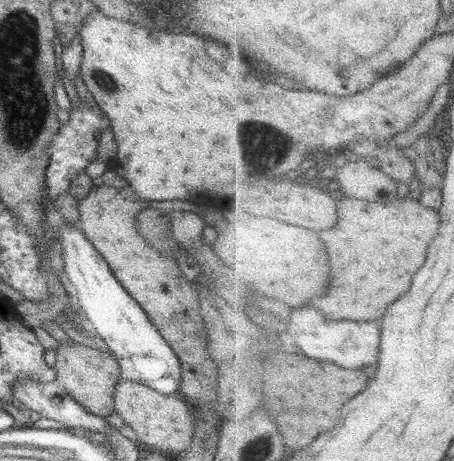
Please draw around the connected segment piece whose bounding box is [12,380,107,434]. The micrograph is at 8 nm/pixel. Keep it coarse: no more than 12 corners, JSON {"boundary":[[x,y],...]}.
{"boundary":[[57,380],[12,383],[13,401],[66,428],[107,432]]}

